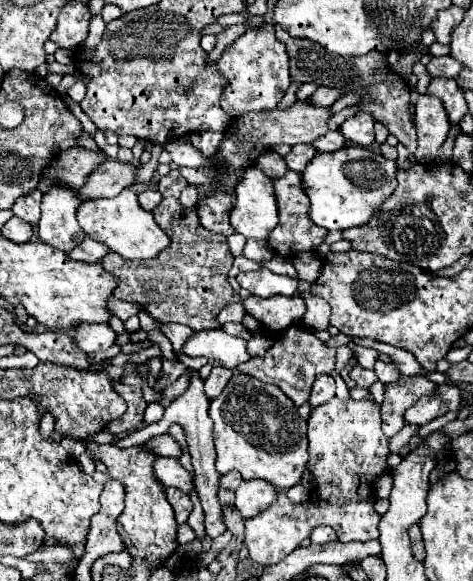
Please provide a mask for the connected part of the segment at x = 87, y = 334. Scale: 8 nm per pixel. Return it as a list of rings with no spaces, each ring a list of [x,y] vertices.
[[[97,324],[77,326],[77,330],[73,330],[71,336],[73,336],[75,344],[87,354],[107,350],[115,342],[115,332],[109,326],[97,326]]]

